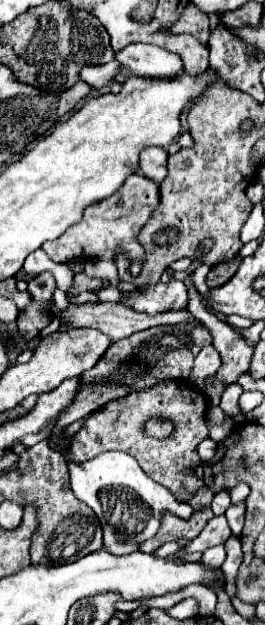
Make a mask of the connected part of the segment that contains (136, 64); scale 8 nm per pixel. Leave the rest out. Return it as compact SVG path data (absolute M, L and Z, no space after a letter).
M145 43L127 45L115 59L137 77L171 77L183 67L179 55Z

